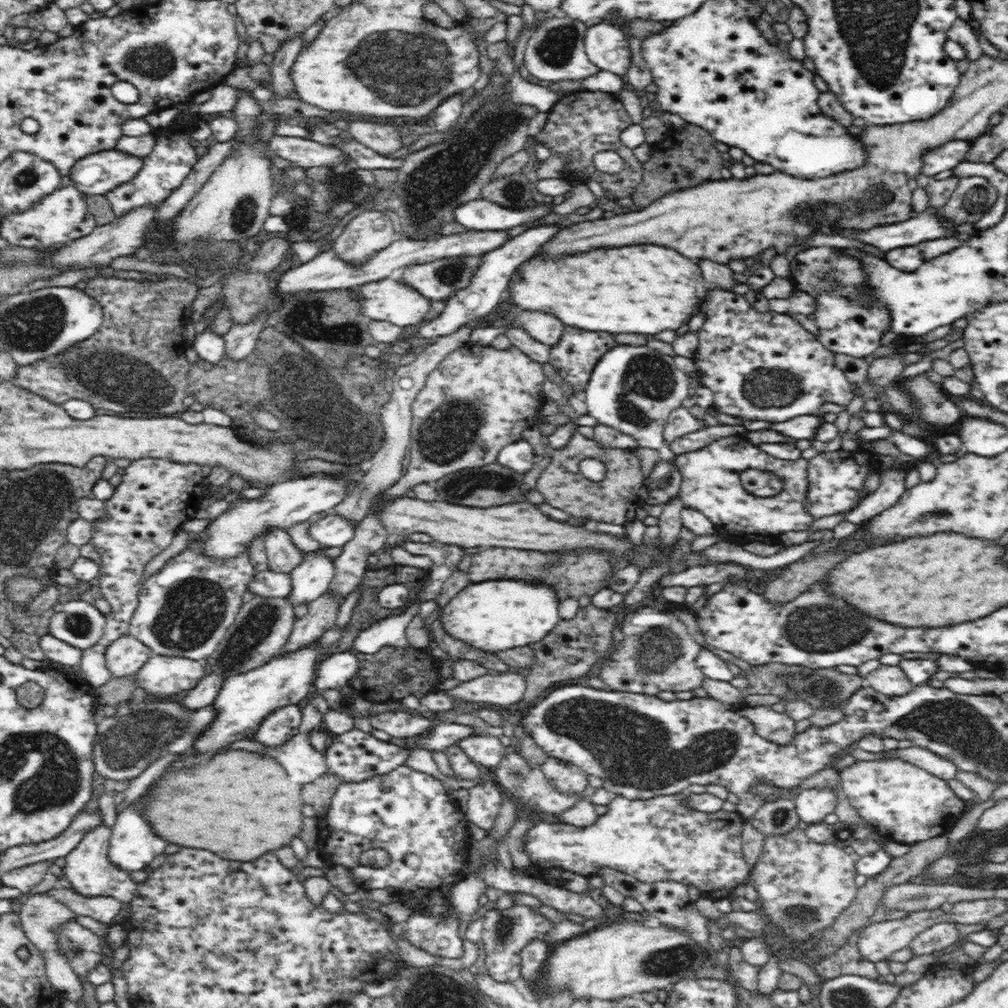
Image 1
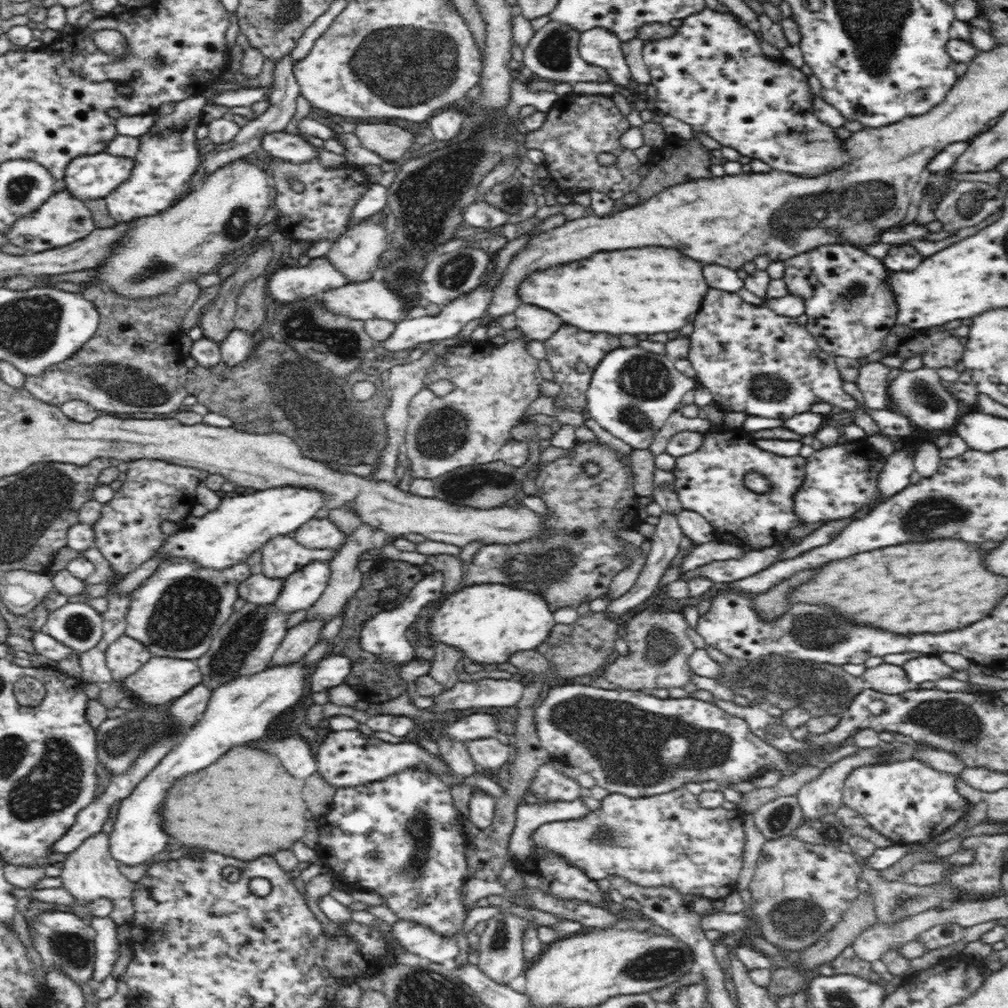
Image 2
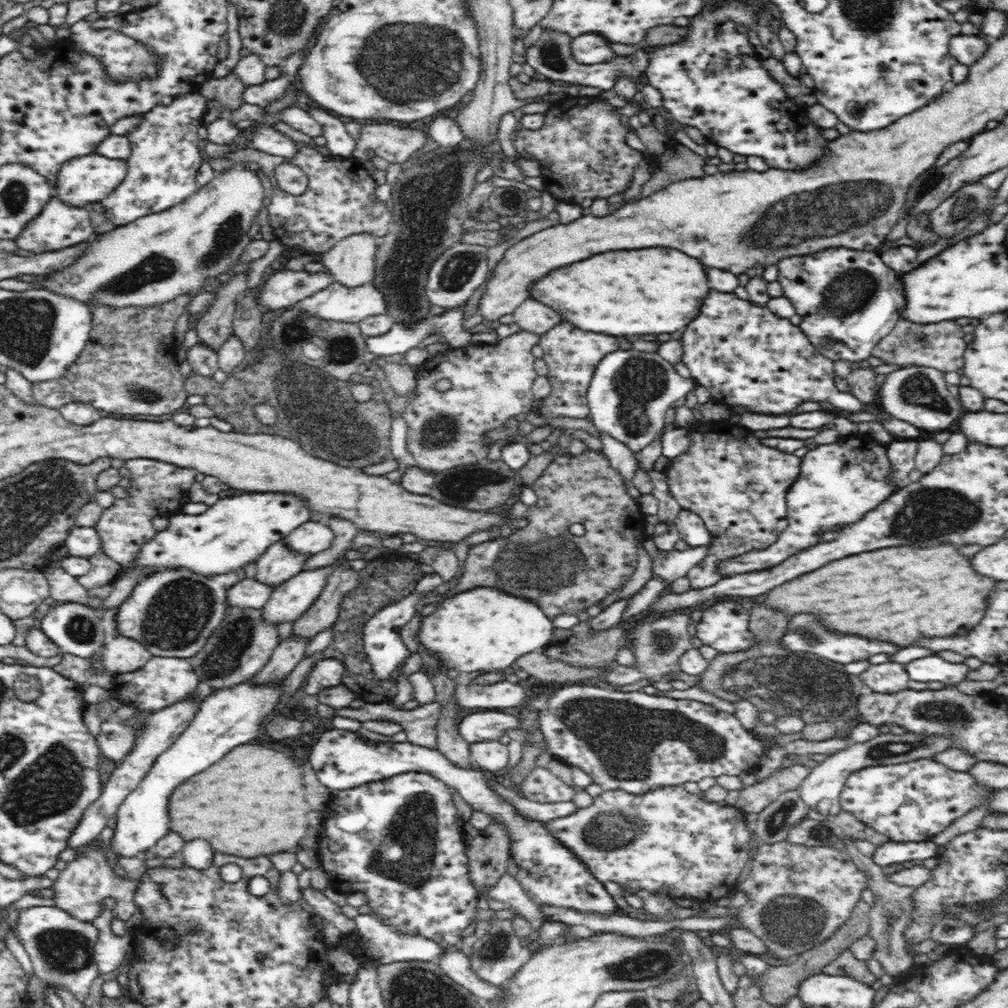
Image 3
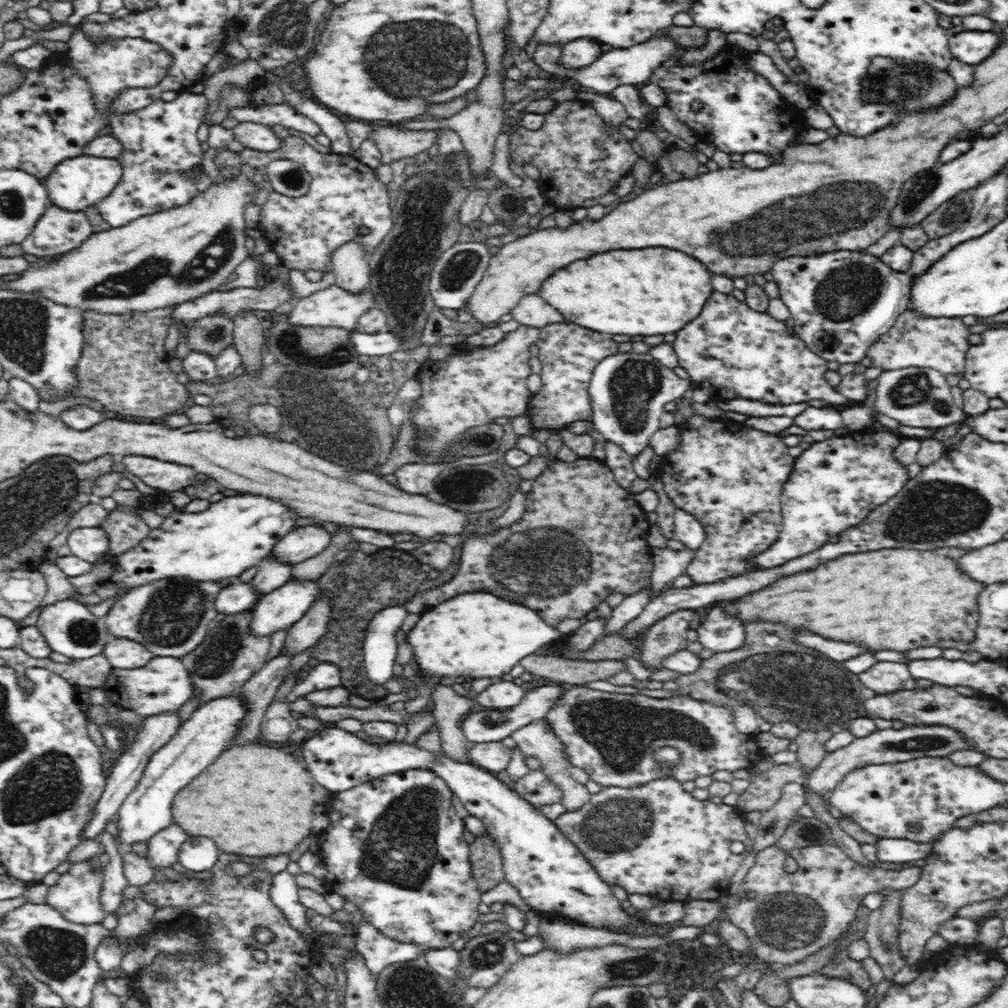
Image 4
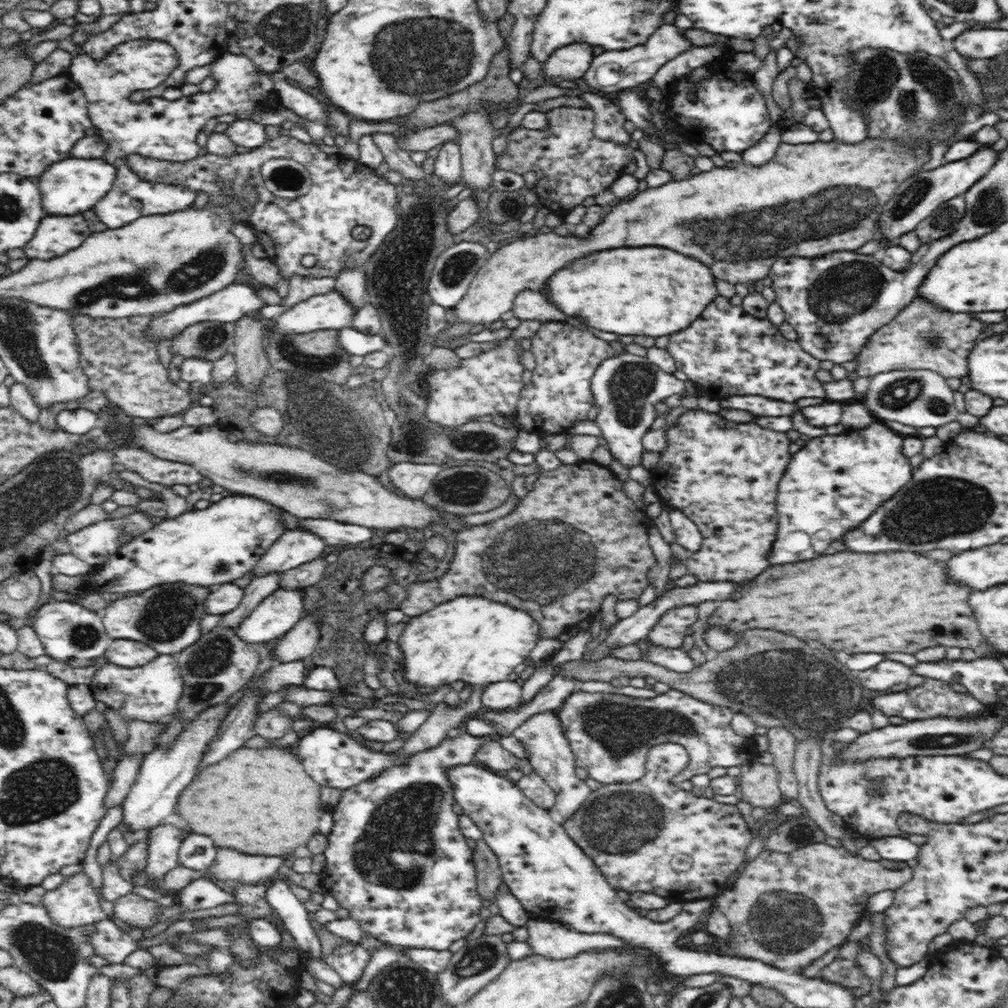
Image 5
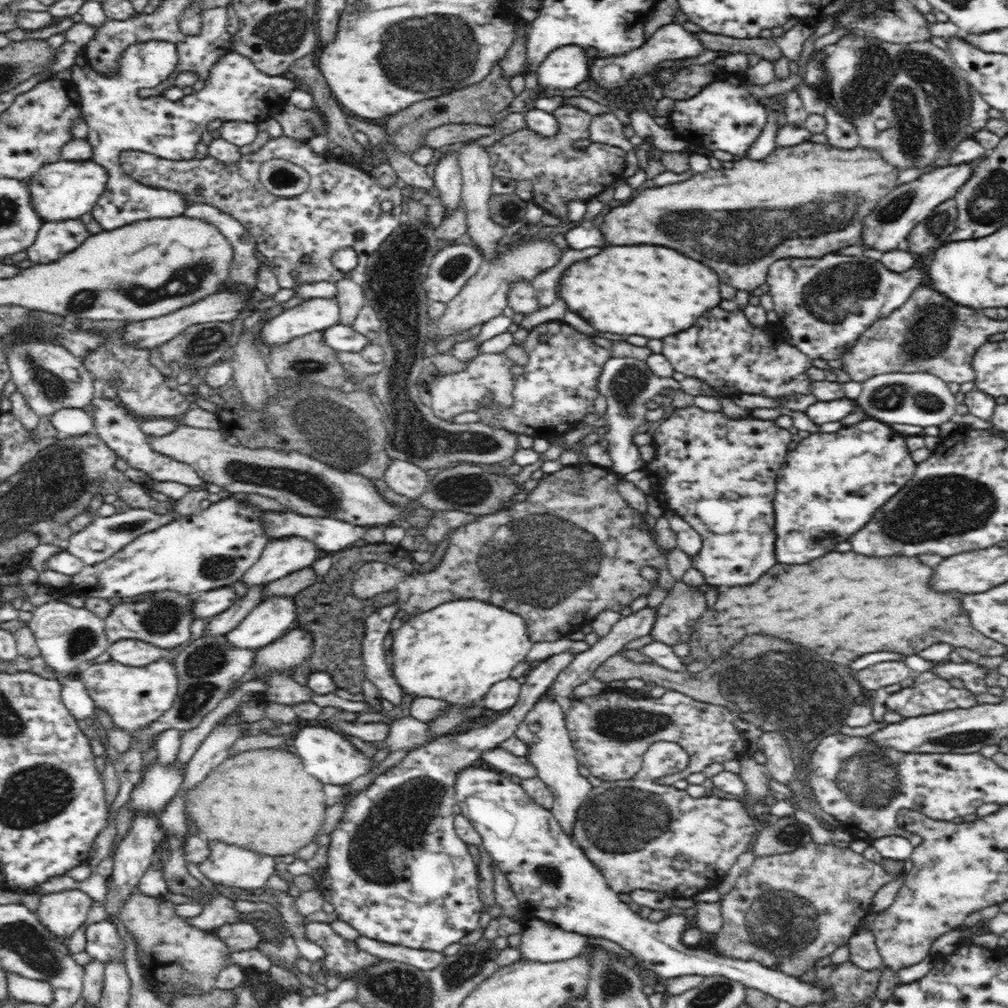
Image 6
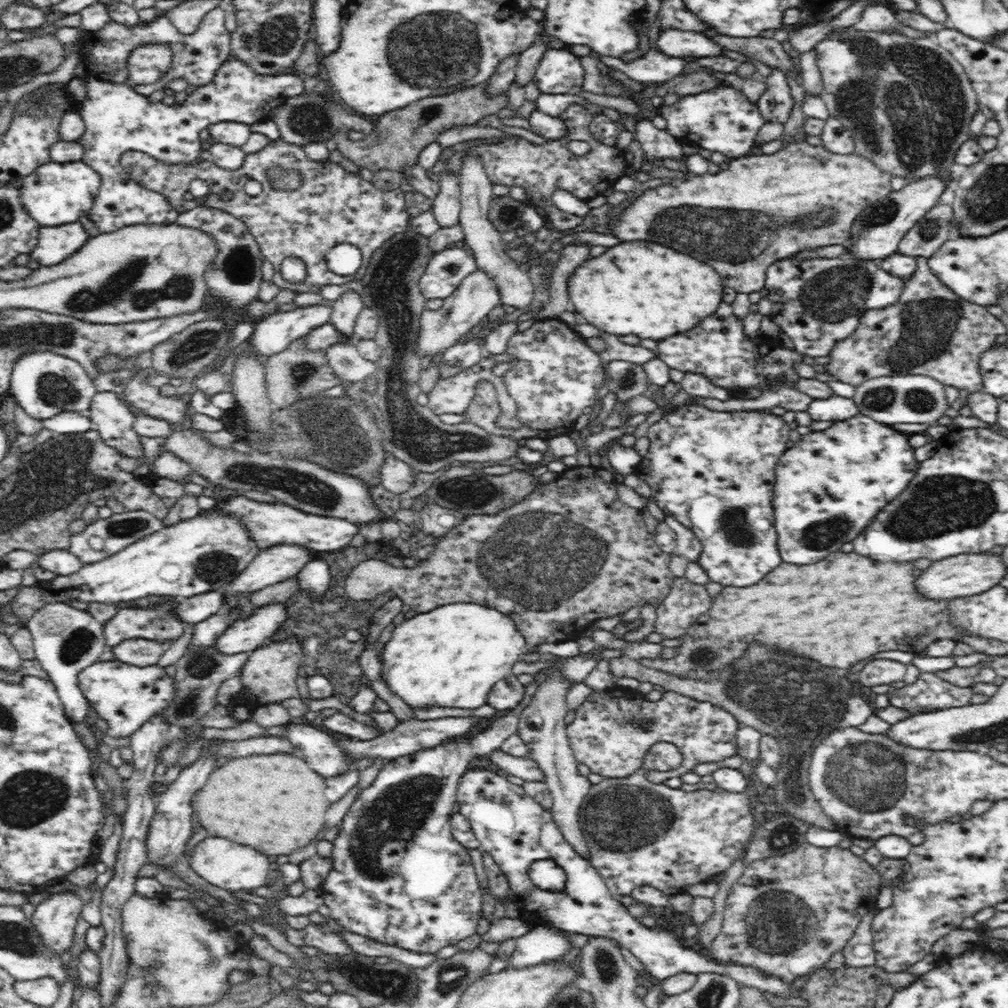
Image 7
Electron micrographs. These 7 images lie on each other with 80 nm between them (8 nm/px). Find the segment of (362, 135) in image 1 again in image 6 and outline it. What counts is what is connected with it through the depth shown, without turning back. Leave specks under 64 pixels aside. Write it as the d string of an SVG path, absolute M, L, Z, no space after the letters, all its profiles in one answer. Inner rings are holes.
M445 124L433 128L425 136L425 146L430 148L440 148L456 142L464 142L468 139L475 139L483 134L480 124Z

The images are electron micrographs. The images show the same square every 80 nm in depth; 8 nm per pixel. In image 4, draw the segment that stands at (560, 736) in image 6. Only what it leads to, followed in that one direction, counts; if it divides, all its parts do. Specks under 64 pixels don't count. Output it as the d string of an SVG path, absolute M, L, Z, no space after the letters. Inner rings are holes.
M546 718L533 721L531 724L516 730L512 736L516 745L526 757L536 759L540 763L540 771L563 793L560 803L564 805L564 812L578 810L584 804L590 801L590 792L585 784L580 784L571 776L571 762L569 762L568 753L560 740L556 738L554 730L550 730Z

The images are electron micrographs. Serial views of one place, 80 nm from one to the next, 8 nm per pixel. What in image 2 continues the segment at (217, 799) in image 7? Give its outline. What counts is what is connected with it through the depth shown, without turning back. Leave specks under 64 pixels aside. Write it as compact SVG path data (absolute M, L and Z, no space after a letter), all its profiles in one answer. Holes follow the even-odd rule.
M236 746L212 766L174 782L163 804L164 828L180 844L208 848L240 860L290 850L304 836L302 786L304 782L292 778L278 756L256 747Z

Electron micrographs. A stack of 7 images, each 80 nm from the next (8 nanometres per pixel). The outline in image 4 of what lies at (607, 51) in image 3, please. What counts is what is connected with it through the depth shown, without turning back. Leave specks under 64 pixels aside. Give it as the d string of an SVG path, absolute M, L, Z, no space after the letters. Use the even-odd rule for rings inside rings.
M588 38L568 42L560 48L560 67L578 70L596 61L603 54L601 44Z

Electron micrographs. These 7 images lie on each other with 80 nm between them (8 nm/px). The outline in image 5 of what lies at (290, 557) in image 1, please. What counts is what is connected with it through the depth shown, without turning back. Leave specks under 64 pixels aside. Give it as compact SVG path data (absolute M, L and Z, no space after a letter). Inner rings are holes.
M278 573L254 577L244 589L244 596L238 606L220 616L218 624L222 627L237 629L239 624L262 602L268 595L278 589Z

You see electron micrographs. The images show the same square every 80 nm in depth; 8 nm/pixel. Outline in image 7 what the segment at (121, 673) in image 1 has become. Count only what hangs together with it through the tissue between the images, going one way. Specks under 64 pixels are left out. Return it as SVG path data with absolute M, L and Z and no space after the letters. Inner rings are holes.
M132 638L120 642L111 650L118 661L145 667L156 665L166 647L161 642L149 641L147 638Z

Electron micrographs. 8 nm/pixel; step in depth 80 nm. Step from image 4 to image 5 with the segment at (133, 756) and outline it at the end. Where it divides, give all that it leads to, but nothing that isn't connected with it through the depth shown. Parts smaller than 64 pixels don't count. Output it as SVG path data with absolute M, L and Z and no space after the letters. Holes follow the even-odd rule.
M123 756L119 760L116 768L114 768L112 788L109 789L105 798L107 808L120 804L126 798L138 777L141 761L138 757L128 756Z

